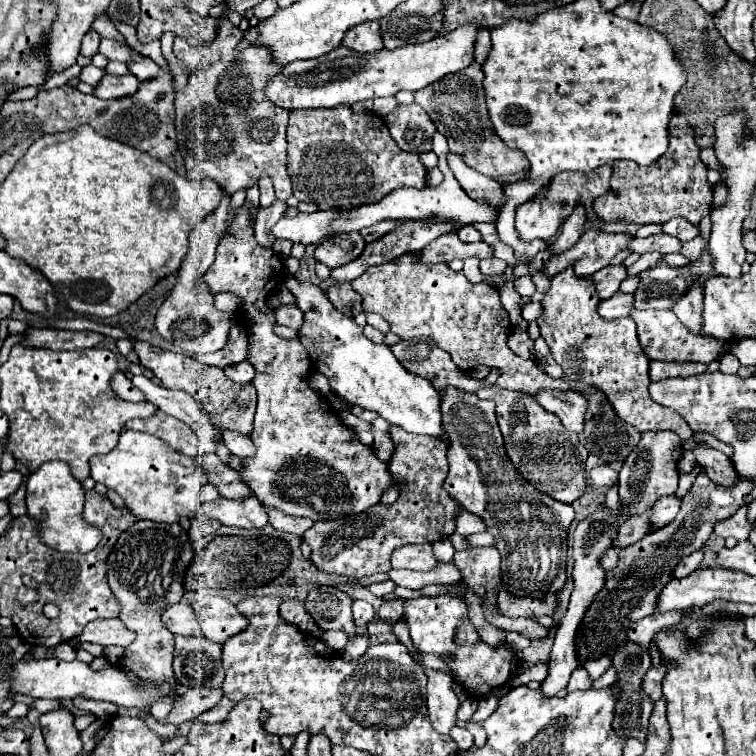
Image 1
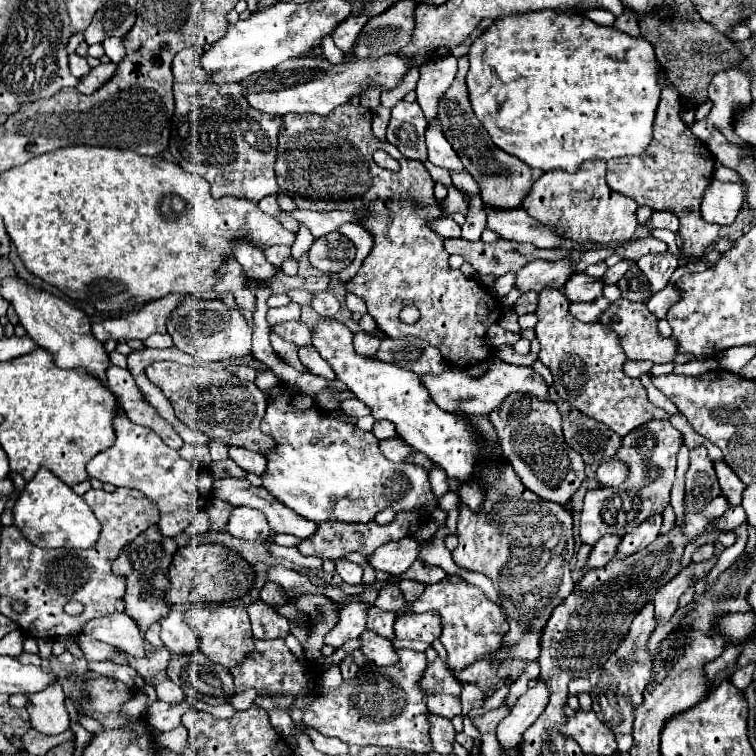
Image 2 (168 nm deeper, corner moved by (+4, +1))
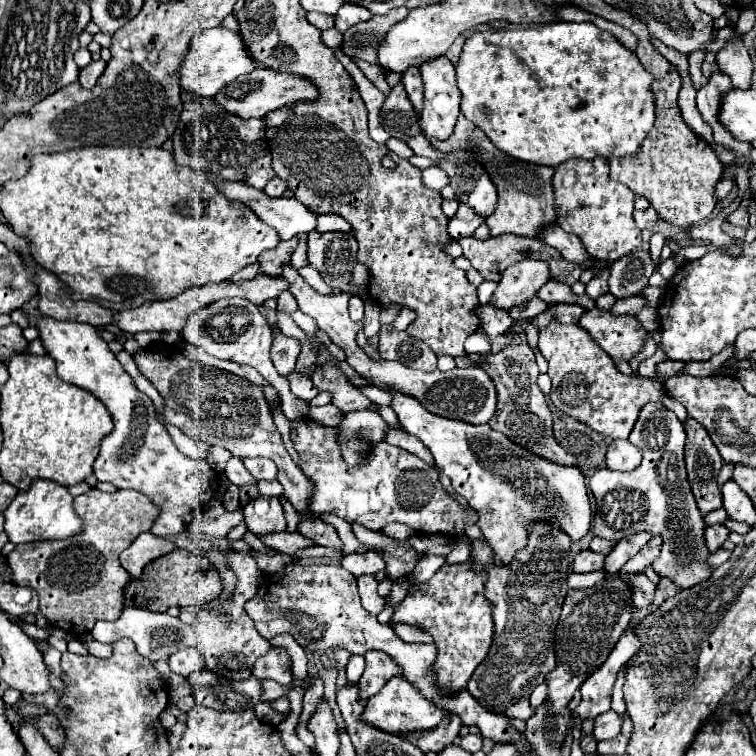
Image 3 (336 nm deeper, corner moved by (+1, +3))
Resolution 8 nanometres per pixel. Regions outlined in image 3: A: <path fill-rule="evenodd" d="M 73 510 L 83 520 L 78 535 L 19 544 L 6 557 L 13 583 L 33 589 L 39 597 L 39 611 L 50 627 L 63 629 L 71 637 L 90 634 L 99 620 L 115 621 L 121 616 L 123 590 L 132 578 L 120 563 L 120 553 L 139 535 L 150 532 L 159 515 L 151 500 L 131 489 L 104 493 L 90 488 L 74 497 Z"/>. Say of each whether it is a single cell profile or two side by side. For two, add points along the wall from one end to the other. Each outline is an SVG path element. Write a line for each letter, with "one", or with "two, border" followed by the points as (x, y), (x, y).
A: one

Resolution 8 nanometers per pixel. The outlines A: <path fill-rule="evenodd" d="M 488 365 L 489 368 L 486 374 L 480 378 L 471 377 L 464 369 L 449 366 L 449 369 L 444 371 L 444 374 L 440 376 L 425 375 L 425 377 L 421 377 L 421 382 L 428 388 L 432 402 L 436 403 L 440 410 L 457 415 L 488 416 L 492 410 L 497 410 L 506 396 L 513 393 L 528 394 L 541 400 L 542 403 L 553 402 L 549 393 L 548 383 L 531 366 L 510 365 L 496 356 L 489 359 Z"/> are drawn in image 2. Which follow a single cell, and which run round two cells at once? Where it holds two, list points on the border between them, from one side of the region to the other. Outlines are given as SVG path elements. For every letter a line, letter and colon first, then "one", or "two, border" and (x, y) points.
A: one

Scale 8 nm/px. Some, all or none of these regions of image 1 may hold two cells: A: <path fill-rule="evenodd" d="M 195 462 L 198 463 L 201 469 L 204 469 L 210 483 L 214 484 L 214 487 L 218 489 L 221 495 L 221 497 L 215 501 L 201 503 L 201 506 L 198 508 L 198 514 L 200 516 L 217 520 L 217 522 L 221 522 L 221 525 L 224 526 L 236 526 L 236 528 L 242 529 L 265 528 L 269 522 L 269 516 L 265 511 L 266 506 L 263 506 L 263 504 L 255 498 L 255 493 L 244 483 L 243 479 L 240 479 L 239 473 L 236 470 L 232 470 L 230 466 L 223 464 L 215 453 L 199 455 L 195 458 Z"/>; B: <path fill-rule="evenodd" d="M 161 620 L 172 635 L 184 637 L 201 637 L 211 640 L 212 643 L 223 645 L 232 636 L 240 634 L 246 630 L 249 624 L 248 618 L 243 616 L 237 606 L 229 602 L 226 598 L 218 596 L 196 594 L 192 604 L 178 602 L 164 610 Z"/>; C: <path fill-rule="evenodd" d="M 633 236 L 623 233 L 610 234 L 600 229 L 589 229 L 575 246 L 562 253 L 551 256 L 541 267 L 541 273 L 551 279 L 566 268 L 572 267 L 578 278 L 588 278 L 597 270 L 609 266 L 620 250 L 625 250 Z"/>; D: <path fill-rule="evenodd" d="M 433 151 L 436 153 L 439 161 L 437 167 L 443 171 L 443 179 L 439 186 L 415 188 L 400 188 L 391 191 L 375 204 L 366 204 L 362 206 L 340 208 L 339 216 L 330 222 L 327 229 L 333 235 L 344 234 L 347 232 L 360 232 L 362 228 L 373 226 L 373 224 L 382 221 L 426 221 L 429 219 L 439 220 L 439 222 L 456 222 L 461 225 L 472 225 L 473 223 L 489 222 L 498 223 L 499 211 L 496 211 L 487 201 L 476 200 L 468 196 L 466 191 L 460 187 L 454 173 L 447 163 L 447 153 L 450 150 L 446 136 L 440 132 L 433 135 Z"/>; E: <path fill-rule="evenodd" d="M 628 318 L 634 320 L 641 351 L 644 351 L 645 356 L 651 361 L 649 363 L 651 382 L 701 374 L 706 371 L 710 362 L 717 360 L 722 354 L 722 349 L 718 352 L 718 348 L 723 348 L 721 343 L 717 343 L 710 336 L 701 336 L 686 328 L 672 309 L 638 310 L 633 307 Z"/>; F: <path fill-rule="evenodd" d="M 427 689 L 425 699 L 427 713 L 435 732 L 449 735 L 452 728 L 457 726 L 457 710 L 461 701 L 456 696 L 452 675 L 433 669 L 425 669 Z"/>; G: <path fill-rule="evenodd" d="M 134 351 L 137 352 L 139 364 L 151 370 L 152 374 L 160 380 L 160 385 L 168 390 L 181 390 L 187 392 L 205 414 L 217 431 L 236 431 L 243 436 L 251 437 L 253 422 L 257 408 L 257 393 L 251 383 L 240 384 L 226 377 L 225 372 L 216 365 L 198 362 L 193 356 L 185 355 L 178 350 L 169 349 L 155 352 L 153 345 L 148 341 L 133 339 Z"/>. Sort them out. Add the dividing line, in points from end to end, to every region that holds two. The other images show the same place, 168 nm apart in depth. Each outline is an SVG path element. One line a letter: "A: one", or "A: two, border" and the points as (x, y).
A: two, border (221, 497), (223, 496), (228, 499), (254, 497)
B: two, border (191, 604), (197, 620), (202, 635)
C: one
D: one
E: two, border (651, 361), (659, 359), (668, 362), (699, 362), (706, 365)
F: one
G: one

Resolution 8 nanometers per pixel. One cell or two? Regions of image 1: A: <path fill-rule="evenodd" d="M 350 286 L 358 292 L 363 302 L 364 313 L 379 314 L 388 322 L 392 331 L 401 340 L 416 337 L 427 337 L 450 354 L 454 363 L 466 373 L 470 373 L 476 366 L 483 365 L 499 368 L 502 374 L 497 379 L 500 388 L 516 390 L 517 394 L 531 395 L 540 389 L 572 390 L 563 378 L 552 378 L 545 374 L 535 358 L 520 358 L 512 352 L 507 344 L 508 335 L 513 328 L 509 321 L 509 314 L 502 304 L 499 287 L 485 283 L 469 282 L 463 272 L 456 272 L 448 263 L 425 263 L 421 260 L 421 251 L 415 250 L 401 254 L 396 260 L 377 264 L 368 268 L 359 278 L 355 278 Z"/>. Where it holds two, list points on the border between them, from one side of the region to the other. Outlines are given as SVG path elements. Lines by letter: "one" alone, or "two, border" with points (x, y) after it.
A: one

